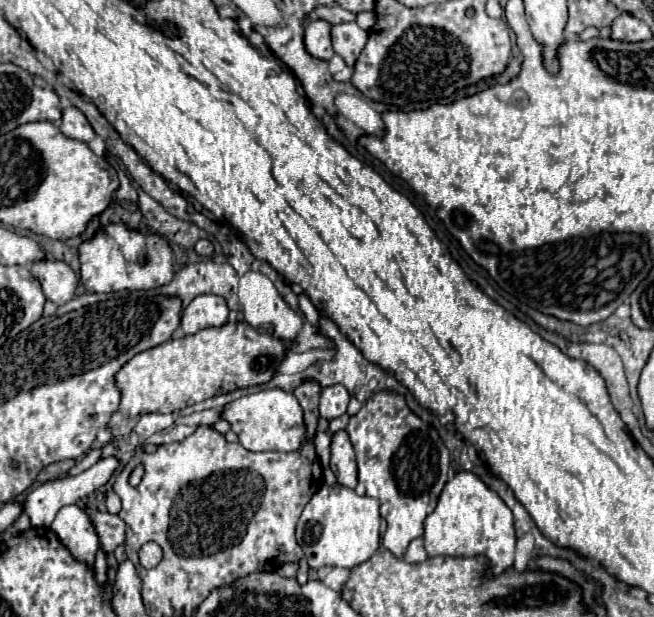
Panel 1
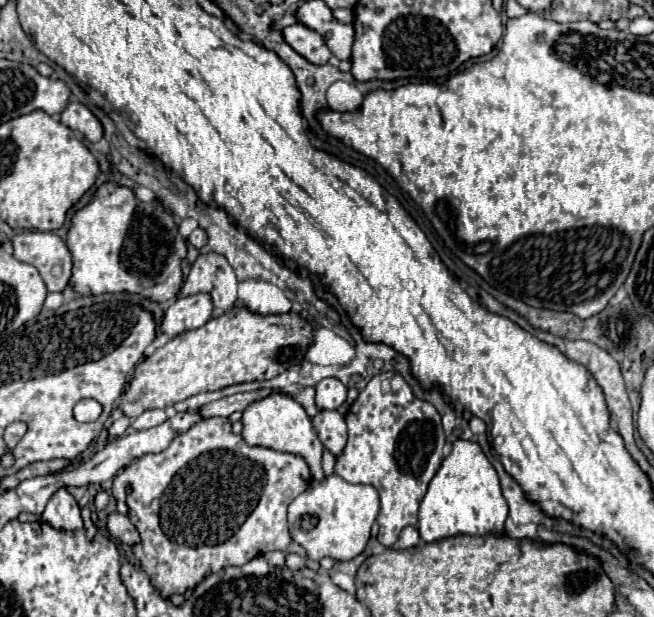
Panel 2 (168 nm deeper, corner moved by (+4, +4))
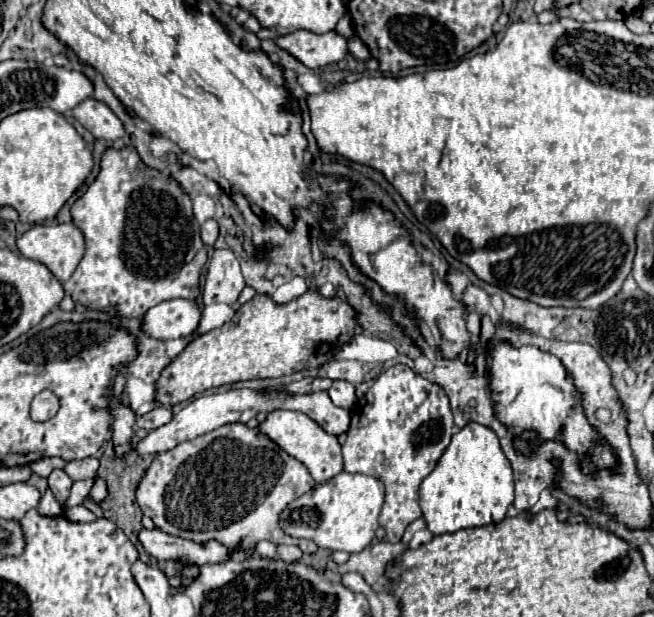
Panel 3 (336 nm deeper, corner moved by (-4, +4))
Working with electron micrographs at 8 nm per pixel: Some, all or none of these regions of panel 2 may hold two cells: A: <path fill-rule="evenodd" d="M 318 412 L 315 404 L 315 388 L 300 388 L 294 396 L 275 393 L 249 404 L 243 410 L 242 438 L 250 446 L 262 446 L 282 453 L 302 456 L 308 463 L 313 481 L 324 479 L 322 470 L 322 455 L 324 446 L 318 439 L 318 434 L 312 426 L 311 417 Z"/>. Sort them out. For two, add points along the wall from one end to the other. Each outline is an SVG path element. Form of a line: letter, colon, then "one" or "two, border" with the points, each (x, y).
A: two, border (291, 397), (302, 407), (310, 417)

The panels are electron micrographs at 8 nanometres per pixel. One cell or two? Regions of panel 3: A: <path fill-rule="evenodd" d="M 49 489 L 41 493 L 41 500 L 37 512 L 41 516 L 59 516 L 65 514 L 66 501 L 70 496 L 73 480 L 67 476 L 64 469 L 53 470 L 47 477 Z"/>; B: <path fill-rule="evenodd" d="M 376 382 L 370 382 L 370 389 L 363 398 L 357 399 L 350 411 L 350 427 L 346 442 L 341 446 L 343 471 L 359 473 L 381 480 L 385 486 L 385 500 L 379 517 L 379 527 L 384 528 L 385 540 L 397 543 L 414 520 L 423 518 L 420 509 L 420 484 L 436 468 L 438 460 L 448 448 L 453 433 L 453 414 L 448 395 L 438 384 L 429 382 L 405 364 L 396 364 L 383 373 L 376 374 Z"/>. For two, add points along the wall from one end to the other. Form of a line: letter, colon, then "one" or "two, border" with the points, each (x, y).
A: two, border (48, 489), (59, 504), (61, 514)
B: one

